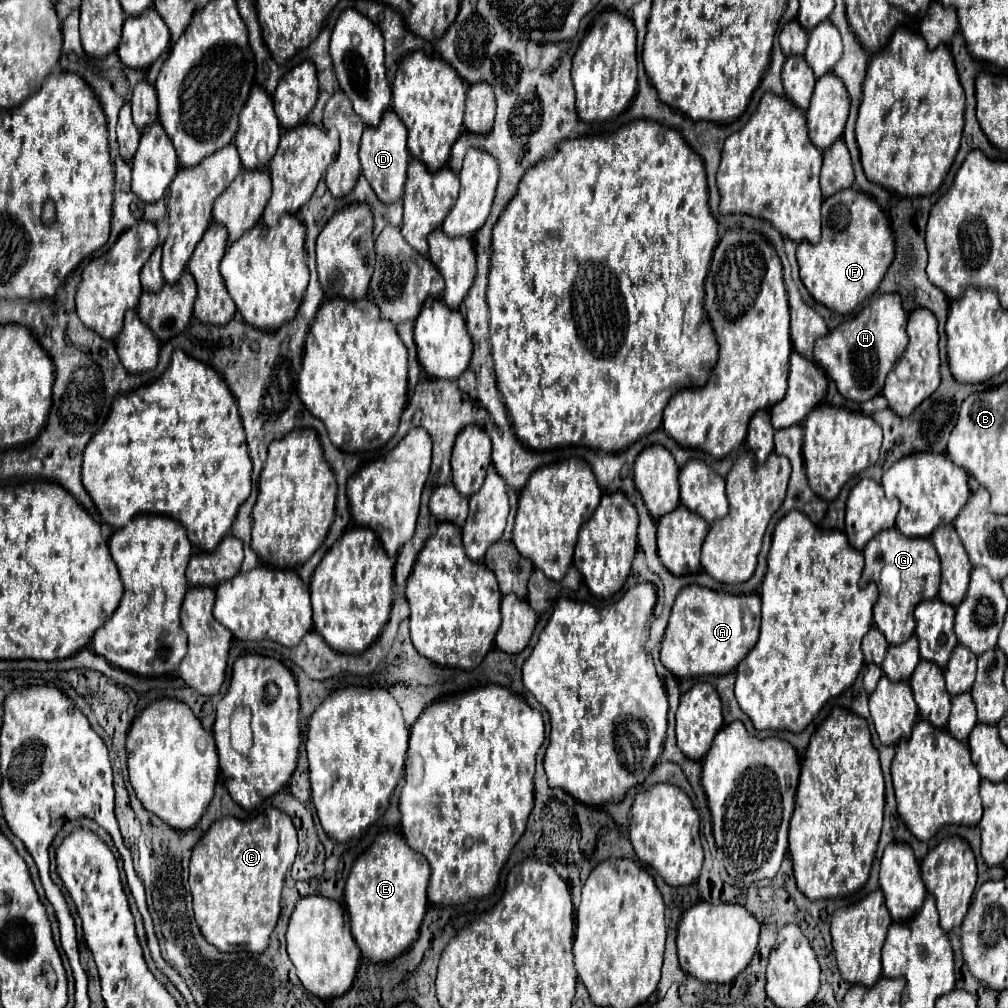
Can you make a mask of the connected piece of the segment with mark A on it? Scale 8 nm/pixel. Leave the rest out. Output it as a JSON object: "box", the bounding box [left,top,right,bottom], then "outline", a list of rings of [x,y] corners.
{"box":[660,586,760,678],"outline":[[[686,586],[678,592],[664,632],[660,658],[676,678],[702,674],[728,674],[756,644],[760,630],[760,596],[728,594],[702,586]]]}

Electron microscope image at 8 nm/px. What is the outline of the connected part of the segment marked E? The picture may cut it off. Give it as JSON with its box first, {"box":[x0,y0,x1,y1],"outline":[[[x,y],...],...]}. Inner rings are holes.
{"box":[344,832,428,962],"outline":[[[382,832],[372,846],[356,858],[344,888],[344,904],[350,916],[352,936],[360,952],[374,962],[388,962],[402,954],[416,938],[426,914],[428,862],[406,846],[402,834]]]}

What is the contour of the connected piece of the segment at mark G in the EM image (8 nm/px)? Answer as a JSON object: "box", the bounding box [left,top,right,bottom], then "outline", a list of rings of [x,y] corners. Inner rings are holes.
{"box":[864,528,940,644],"outline":[[[896,528],[876,534],[864,548],[866,580],[878,584],[879,596],[874,604],[874,624],[888,638],[890,644],[900,644],[914,634],[914,608],[922,600],[938,596],[940,562],[928,538],[908,538]]]}

